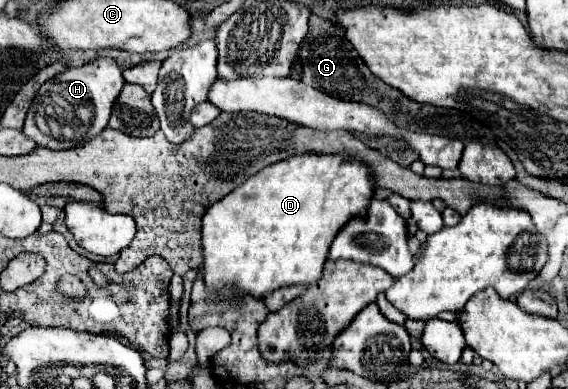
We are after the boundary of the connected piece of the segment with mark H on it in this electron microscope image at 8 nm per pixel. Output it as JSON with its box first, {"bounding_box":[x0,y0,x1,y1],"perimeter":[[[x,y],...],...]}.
{"bounding_box":[24,56,124,150],"perimeter":[[[98,56],[78,68],[66,68],[48,82],[44,82],[34,96],[24,122],[24,134],[36,140],[38,146],[50,150],[68,150],[98,136],[110,120],[112,106],[124,86],[122,70],[116,60]]]}

